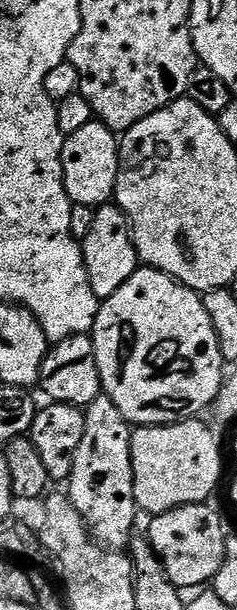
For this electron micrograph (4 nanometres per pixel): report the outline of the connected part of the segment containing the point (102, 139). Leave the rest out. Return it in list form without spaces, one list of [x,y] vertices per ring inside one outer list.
[[[98,120],[85,124],[77,132],[63,139],[63,179],[67,195],[76,206],[106,206],[114,199],[117,172],[119,171],[119,143],[116,131]]]

